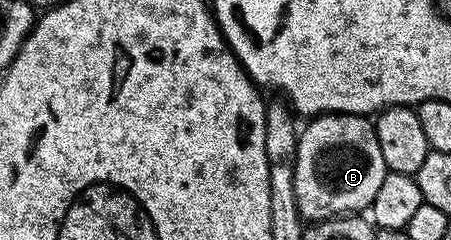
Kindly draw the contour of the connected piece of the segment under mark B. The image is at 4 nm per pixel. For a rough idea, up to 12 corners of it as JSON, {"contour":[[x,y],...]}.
{"contour":[[324,113],[293,173],[308,224],[366,212],[388,172],[374,122]]}

